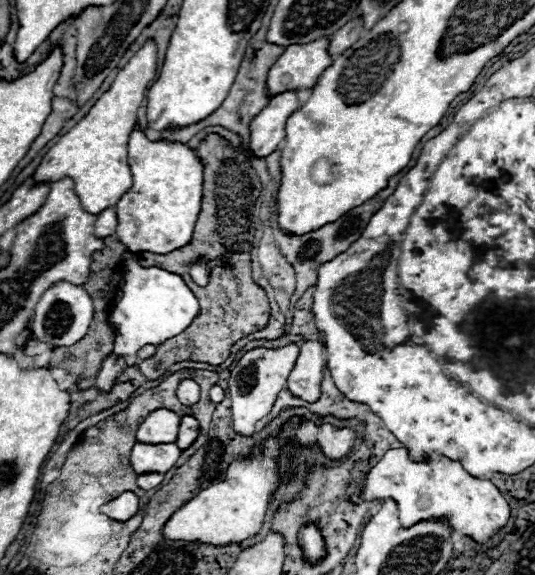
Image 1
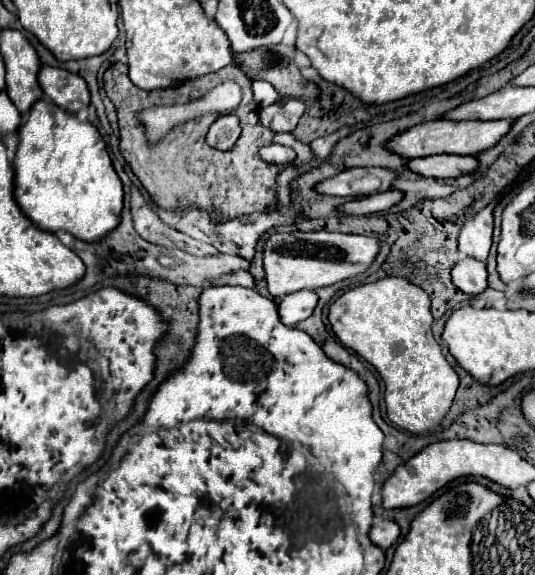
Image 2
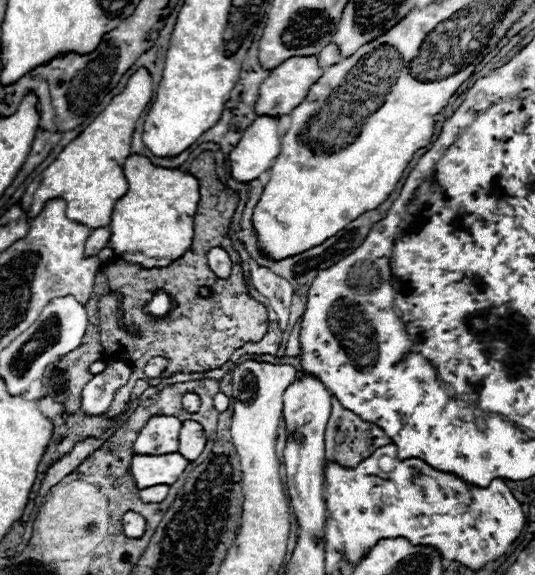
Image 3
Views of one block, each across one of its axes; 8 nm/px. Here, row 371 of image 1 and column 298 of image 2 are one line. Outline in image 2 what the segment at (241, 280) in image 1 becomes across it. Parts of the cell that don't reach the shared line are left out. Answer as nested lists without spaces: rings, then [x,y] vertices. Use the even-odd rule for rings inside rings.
[[[120,62],[112,64],[104,74],[104,90],[108,98],[114,102],[118,110],[118,124],[120,124],[120,150],[126,158],[126,162],[132,166],[134,174],[140,178],[144,188],[148,190],[150,198],[162,208],[162,210],[176,210],[176,206],[200,206],[200,210],[208,210],[212,218],[232,220],[242,218],[242,214],[252,214],[260,210],[268,210],[268,206],[276,206],[276,176],[282,172],[280,166],[266,164],[258,150],[268,144],[282,144],[290,146],[298,152],[296,164],[304,164],[314,160],[314,152],[308,144],[296,142],[292,134],[286,132],[272,132],[264,126],[260,126],[260,108],[252,100],[252,88],[246,74],[236,66],[226,66],[214,74],[206,74],[202,78],[190,80],[178,88],[172,90],[154,90],[146,92],[132,84],[128,78],[128,68]],[[234,80],[242,88],[242,102],[238,106],[238,120],[242,126],[242,134],[238,142],[232,146],[232,150],[216,150],[206,144],[206,134],[212,124],[212,116],[204,116],[200,120],[188,122],[184,126],[178,126],[172,134],[168,134],[162,142],[156,146],[150,146],[144,136],[144,128],[140,126],[136,114],[148,106],[160,106],[160,104],[176,104],[176,102],[190,102],[206,94],[206,90],[214,88],[220,82]]]

